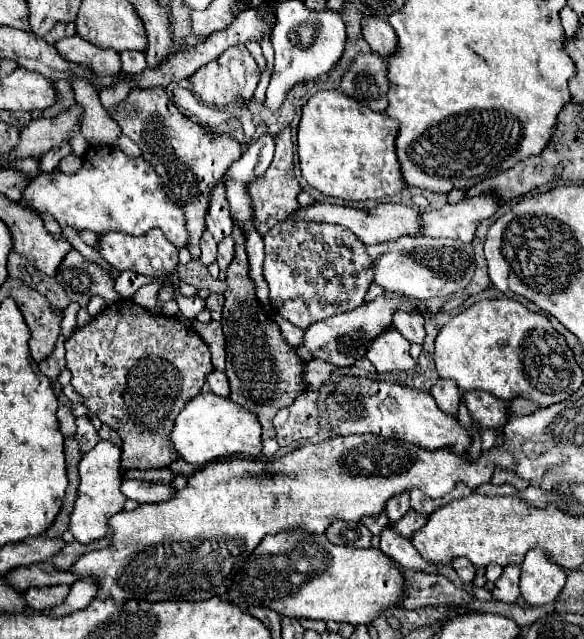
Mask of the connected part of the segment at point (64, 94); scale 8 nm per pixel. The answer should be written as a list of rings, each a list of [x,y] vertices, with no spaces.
[[[54,83],[54,87],[58,89],[58,101],[54,103],[54,107],[50,107],[48,111],[44,111],[46,117],[52,117],[56,111],[62,111],[64,107],[70,107],[72,103],[76,103],[76,99],[74,99],[74,91],[72,91],[70,83],[66,83],[66,85],[58,85],[58,83]]]

